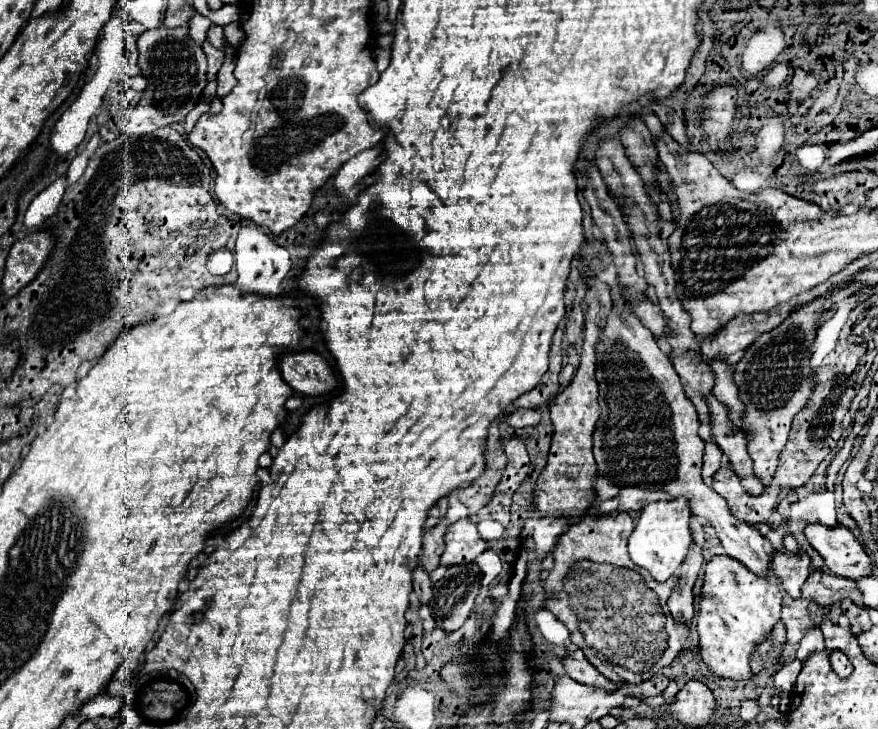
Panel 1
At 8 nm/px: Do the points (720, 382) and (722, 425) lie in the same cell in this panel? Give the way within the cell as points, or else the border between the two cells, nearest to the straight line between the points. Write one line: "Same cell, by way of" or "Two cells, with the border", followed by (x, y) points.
Two cells, with the border (713, 394), (718, 400), (721, 400), (721, 403), (727, 406), (727, 409), (730, 411), (731, 421), (737, 427), (742, 428)

